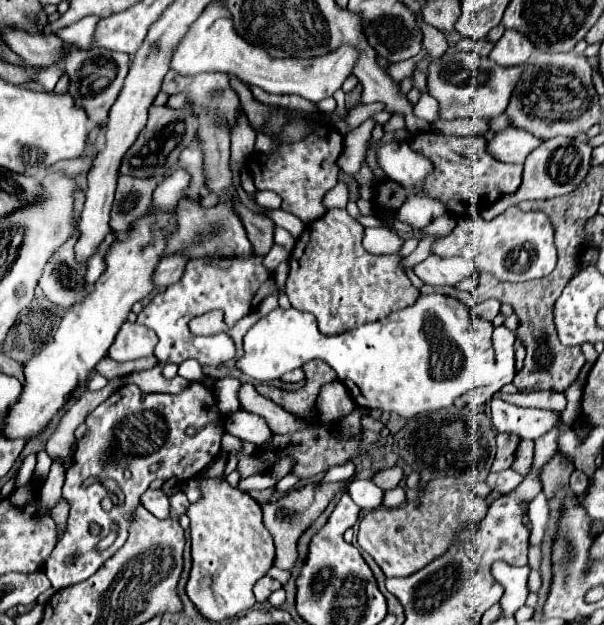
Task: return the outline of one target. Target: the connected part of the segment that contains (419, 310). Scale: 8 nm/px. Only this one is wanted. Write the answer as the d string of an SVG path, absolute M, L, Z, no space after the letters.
M421 294L413 306L397 310L379 322L359 326L339 336L321 334L313 314L299 312L295 308L275 308L247 330L243 344L245 356L237 362L237 368L259 382L269 382L281 378L285 372L301 368L309 360L321 358L327 360L327 364L337 372L339 380L347 386L357 406L381 412L395 412L401 418L411 418L419 412L449 408L453 406L453 400L457 396L485 384L485 380L489 378L487 374L491 374L495 366L491 332L491 322L485 322L481 318L471 320L467 306L443 294Z

